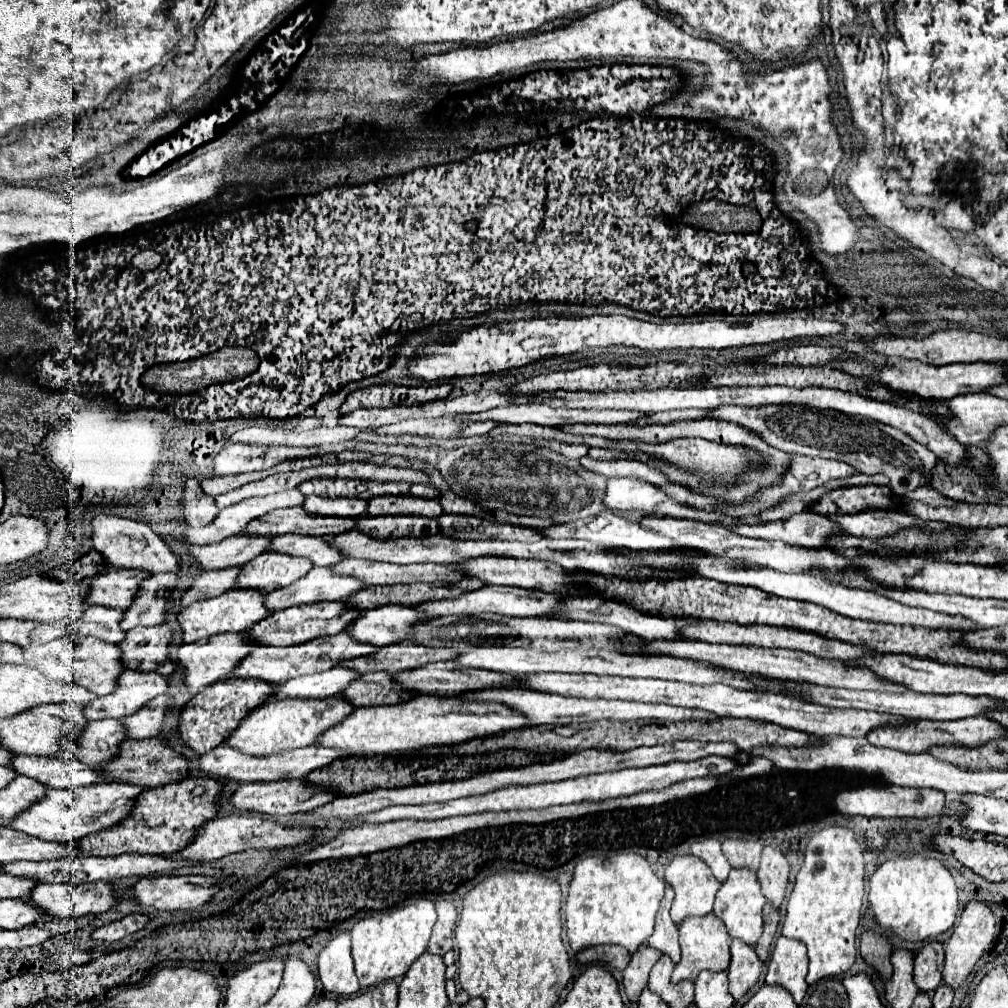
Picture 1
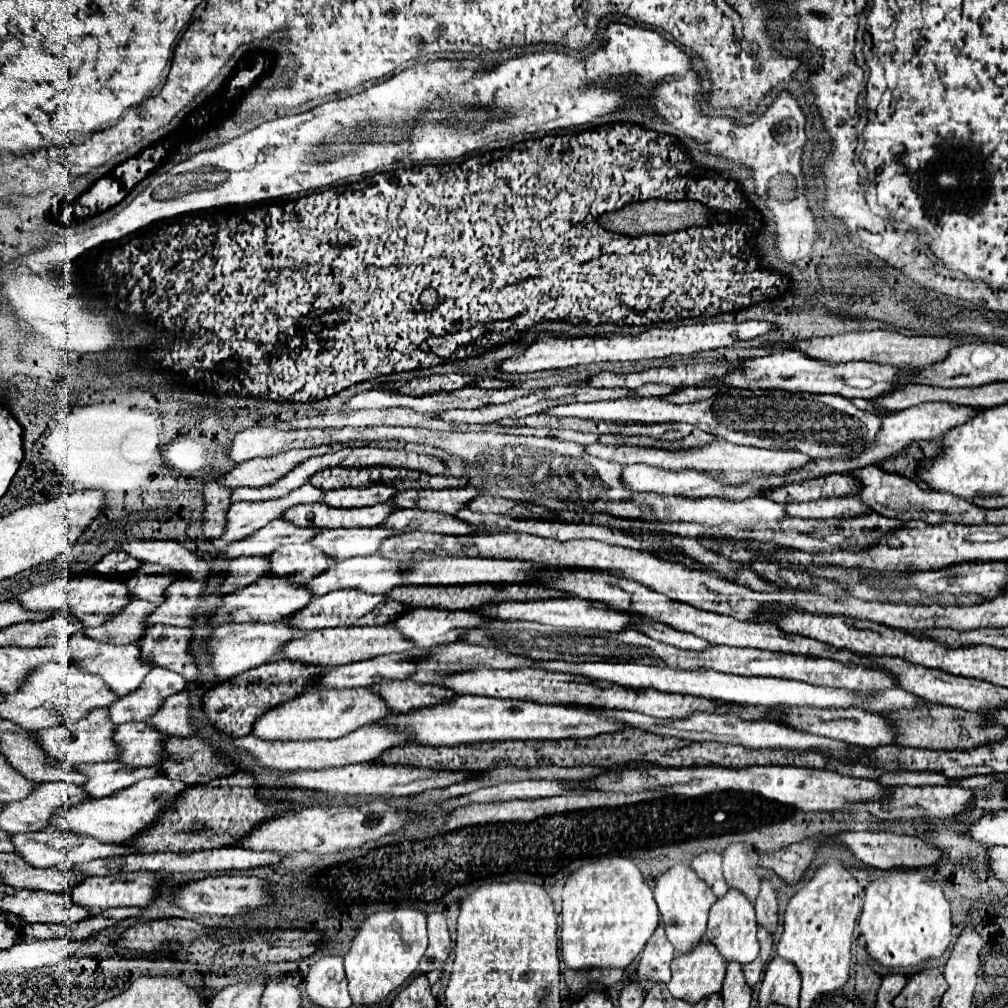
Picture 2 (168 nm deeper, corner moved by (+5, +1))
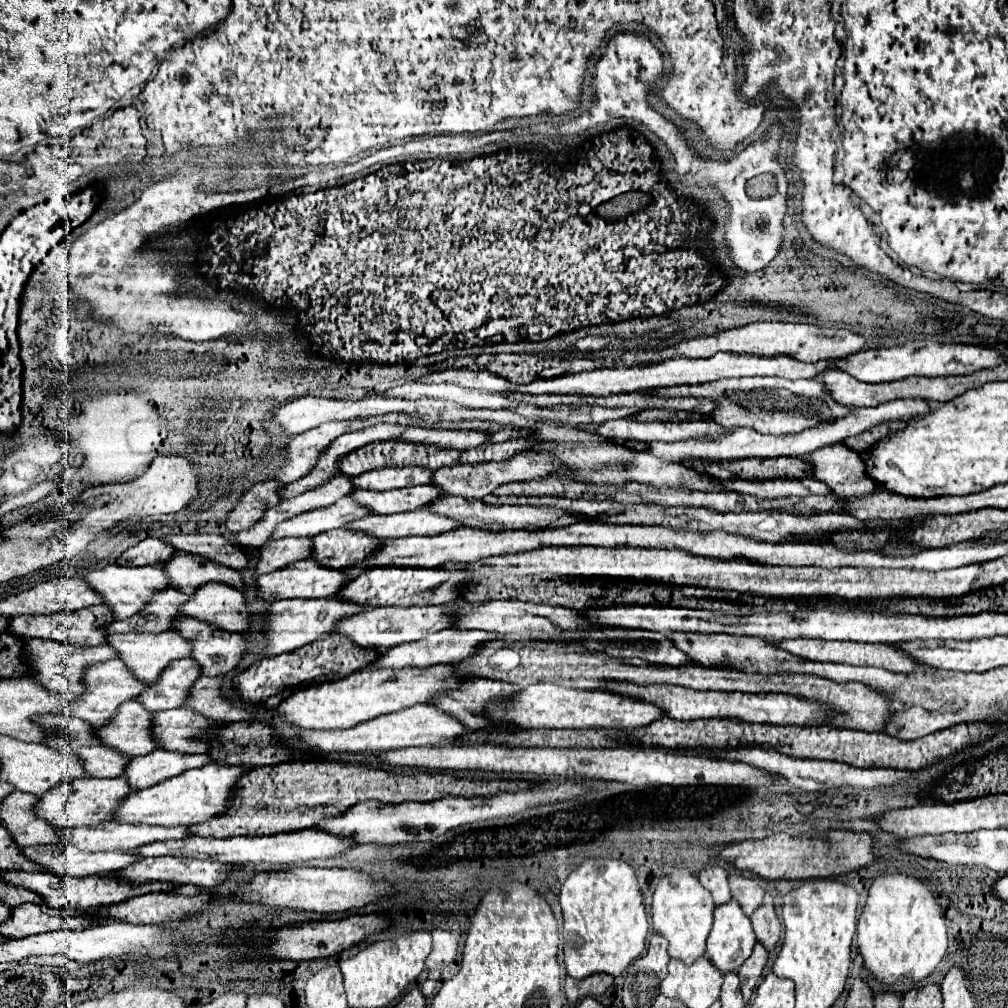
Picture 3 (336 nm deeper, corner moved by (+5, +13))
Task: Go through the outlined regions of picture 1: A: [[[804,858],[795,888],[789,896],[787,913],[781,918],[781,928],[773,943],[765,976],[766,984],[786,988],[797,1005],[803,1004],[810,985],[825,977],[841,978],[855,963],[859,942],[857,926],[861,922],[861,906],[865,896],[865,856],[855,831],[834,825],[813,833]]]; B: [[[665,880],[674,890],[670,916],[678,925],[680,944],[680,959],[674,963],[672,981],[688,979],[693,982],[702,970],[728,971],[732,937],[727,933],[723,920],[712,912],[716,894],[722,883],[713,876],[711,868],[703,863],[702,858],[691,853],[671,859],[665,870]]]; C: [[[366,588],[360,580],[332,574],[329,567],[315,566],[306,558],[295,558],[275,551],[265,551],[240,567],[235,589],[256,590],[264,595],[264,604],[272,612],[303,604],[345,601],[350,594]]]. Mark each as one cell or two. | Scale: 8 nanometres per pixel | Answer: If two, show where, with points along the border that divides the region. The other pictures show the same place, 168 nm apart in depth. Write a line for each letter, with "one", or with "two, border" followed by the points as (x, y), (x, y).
A: two, border (779, 934), (798, 939), (806, 946), (807, 972), (805, 979), (809, 985)
B: two, border (711, 910), (709, 913), (702, 915), (687, 915), (678, 925)
C: two, border (314, 565), (288, 585), (272, 589), (264, 595)

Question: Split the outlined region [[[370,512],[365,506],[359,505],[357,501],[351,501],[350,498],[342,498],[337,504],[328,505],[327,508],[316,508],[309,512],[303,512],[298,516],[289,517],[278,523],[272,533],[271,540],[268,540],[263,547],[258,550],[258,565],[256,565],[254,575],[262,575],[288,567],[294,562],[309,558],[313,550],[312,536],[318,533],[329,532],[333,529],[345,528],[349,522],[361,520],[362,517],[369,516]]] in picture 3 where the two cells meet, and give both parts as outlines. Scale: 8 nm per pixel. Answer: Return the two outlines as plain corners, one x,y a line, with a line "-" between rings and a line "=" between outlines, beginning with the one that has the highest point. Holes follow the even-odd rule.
348,497
342,498
337,504
328,505
327,508
316,508
284,519
275,527
271,540
285,537
312,538
318,533
345,528
349,522
361,520
362,517
369,516
369,514
369,510
365,506
359,505
357,501
351,501
=
285,537
282,539
268,540
258,550
258,565
254,575
262,575
288,567
294,562
309,558
313,550
313,542
310,537

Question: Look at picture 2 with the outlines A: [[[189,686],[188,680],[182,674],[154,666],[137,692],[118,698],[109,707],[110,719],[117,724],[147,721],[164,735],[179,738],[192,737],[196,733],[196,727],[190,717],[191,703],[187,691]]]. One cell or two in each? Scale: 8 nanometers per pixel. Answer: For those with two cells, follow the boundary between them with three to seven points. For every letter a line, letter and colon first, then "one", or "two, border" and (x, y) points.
A: two, border (186, 690), (184, 689), (170, 695), (149, 721)

